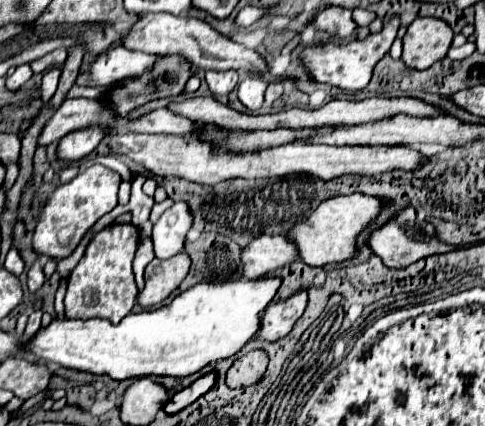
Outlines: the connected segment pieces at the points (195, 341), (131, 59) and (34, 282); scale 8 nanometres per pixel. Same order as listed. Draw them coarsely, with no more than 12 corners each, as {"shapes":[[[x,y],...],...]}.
{"shapes":[[[278,277],[54,319],[20,349],[112,379],[186,377],[260,327]],[[122,45],[98,57],[94,83],[110,85],[152,71],[160,57]],[[40,261],[28,269],[28,291],[36,293],[46,281]]]}

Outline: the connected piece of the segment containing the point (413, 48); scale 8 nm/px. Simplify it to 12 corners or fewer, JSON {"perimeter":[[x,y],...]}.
{"perimeter":[[438,17],[414,19],[402,59],[428,69],[446,57],[452,27]]}

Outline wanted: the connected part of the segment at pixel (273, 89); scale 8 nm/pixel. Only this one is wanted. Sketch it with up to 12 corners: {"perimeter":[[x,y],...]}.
{"perimeter":[[269,83],[265,91],[264,105],[271,106],[282,96],[282,83]]}

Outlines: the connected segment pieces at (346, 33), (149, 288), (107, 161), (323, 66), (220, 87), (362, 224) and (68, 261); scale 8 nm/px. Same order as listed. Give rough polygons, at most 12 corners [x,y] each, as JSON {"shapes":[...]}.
{"shapes":[[[320,9],[310,25],[348,41],[358,25],[354,9]],[[188,253],[152,259],[146,287],[138,293],[142,307],[170,297],[190,271]],[[96,157],[86,165],[102,163],[112,171],[118,171],[124,181],[132,183],[132,173],[124,159],[114,157]],[[400,23],[346,45],[302,53],[312,77],[364,89]],[[206,71],[214,95],[228,95],[238,83],[238,71]],[[326,199],[288,237],[322,267],[358,255],[360,233],[390,201]],[[95,233],[85,234],[72,254],[57,263],[67,278],[82,258]]]}

